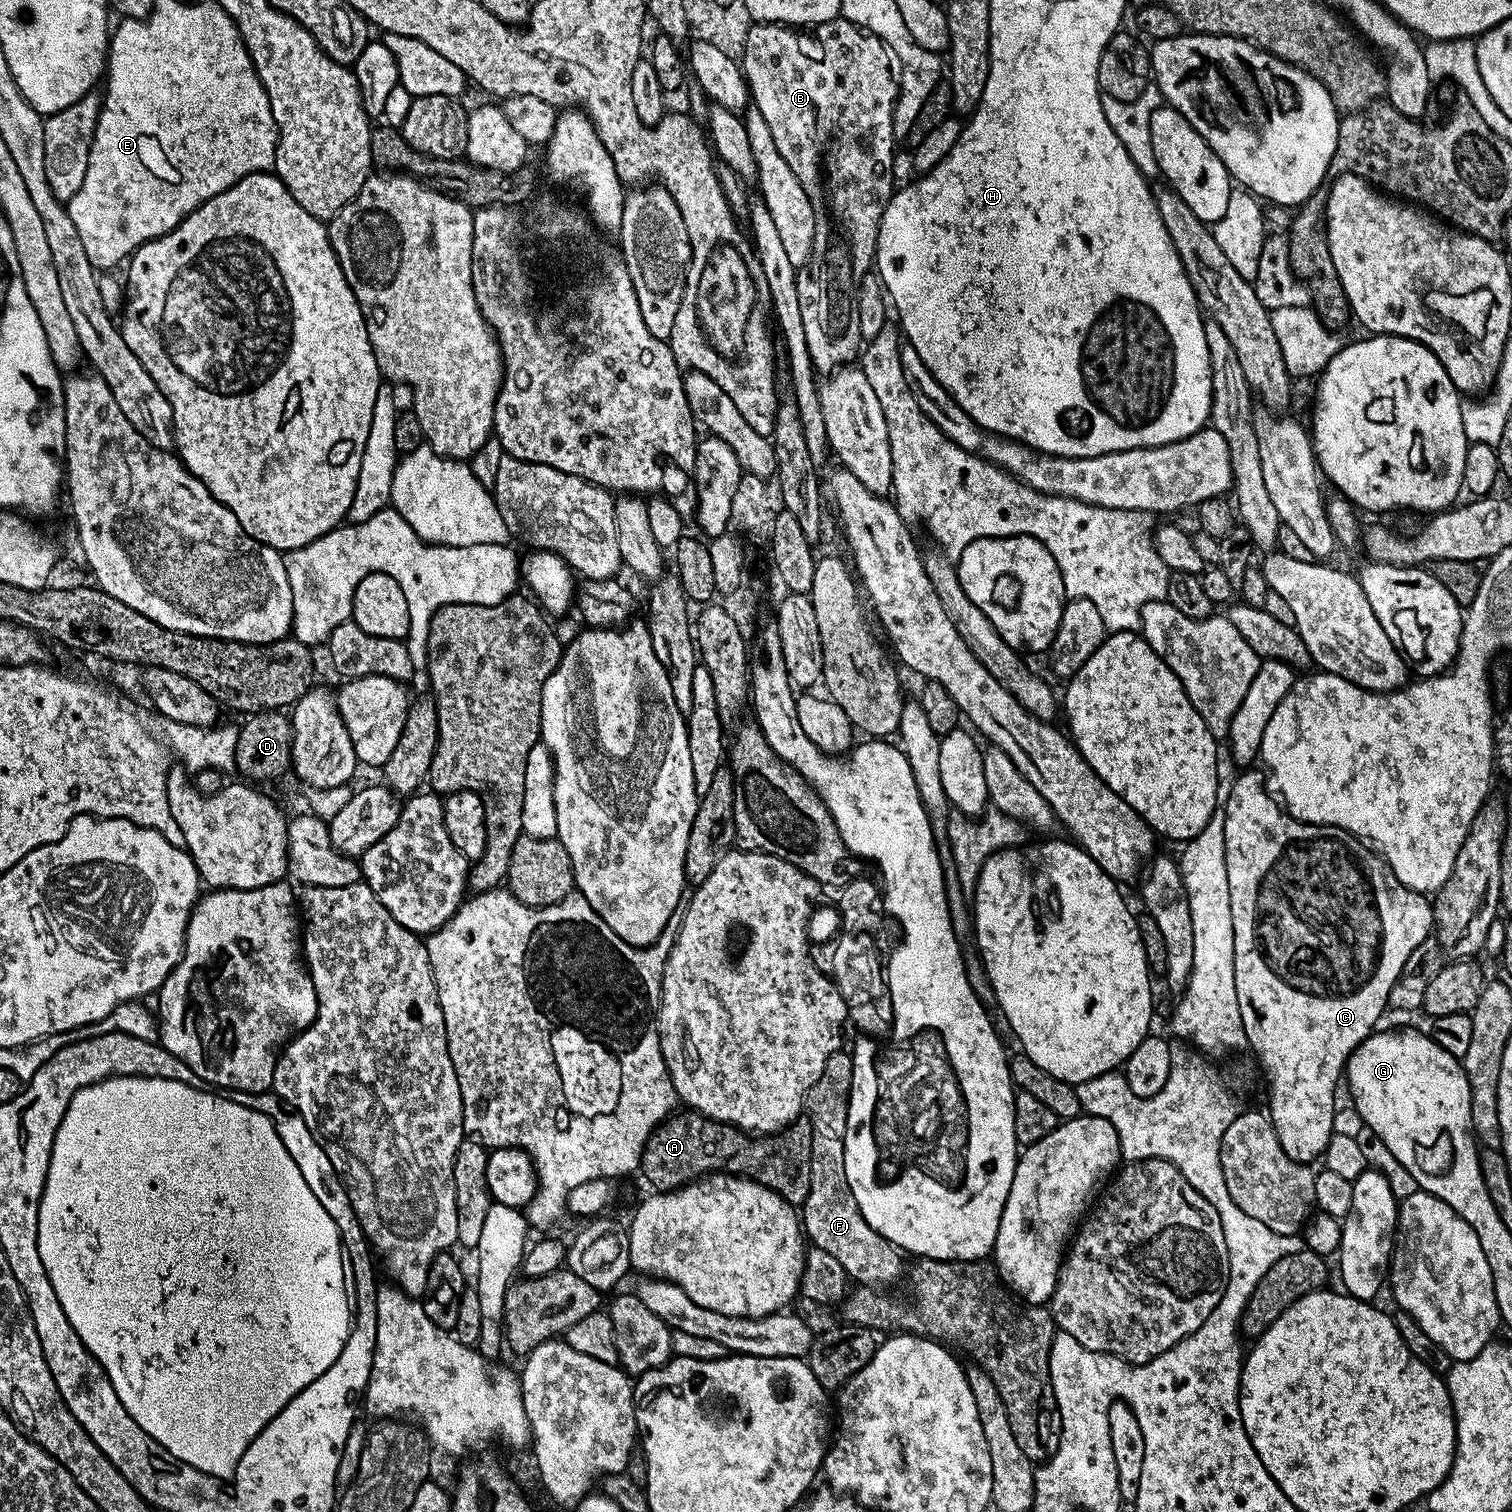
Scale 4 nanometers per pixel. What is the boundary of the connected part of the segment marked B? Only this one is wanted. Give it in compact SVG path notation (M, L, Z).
M843 18L828 20L825 24L815 29L816 36L811 36L811 31L797 31L795 27L782 24L753 23L746 34L745 52L742 59L744 78L748 82L751 103L770 126L771 137L778 146L778 153L786 160L790 169L802 184L810 204L814 210L814 238L812 253L808 261L796 274L796 289L798 290L798 306L802 306L802 327L806 329L806 346L812 359L812 365L817 373L828 374L841 366L848 366L857 359L862 348L862 337L859 328L859 286L863 276L870 272L876 259L876 239L880 233L880 216L884 207L894 191L892 184L892 143L897 143L898 137L894 134L894 110L896 109L896 93L898 80L894 75L894 56L888 45L882 43L877 36L865 32L857 24L852 24Z

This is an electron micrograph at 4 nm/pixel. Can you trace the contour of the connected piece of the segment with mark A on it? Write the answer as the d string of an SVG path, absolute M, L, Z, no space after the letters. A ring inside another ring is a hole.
M680 1111L669 1116L654 1129L646 1142L644 1152L640 1155L639 1171L644 1172L645 1178L653 1184L653 1189L671 1192L673 1188L693 1183L701 1176L727 1172L733 1176L747 1176L749 1180L757 1180L762 1186L777 1192L790 1205L804 1205L806 1194L810 1194L810 1158L811 1147L814 1143L812 1123L808 1118L797 1118L780 1132L749 1134L741 1128L706 1118L700 1112Z

